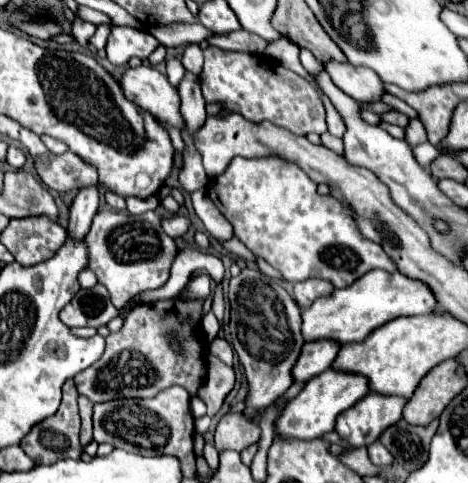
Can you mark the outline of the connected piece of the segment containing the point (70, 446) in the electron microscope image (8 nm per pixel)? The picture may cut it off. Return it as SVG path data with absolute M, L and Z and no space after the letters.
M72 380L64 382L62 388L62 404L58 408L58 412L46 420L42 420L40 424L36 424L20 442L22 450L36 462L36 464L54 464L58 460L64 458L80 458L82 454L82 446L78 442L78 432L80 432L80 416L78 416L78 392L74 388Z

